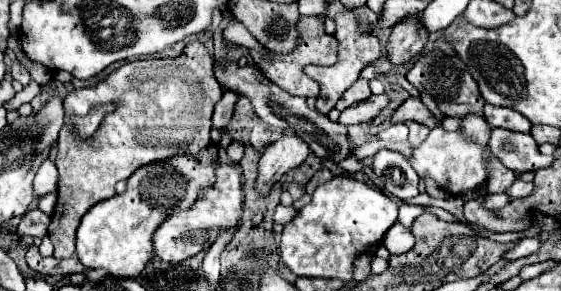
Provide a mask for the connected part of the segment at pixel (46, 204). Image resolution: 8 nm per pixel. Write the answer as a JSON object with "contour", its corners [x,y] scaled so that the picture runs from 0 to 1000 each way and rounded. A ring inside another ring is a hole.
{"contour":[[[96,656],[96,663],[82,663],[82,670],[75,670],[75,684],[71,684],[71,704],[68,704],[68,711],[71,711],[82,739],[91,742],[100,711],[100,656]]]}

